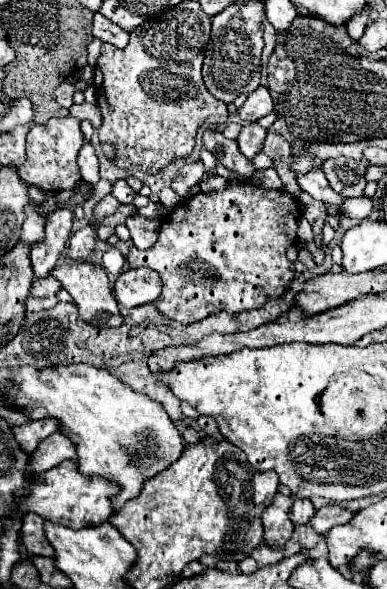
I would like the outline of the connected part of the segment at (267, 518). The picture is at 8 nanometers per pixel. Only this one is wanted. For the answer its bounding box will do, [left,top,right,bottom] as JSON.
[261,493,293,547]

